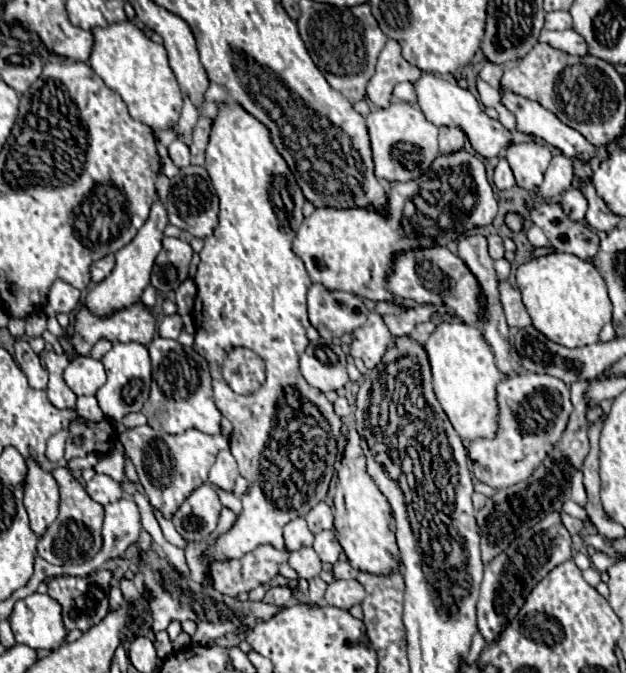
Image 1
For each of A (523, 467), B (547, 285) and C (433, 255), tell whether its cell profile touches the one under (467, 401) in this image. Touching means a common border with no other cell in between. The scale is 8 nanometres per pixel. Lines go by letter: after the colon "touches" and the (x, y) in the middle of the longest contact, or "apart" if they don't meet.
A: touches (498, 416)
B: apart
C: touches (466, 323)

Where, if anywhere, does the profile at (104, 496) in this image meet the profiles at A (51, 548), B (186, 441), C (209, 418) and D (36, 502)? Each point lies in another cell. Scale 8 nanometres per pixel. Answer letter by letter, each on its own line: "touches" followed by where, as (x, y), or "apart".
A: touches (91, 497)
B: apart
C: apart
D: apart

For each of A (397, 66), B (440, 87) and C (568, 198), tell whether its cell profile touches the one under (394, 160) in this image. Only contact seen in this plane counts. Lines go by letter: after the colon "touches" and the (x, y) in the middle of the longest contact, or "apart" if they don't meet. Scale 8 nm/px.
A: touches (383, 107)
B: touches (426, 117)
C: apart

